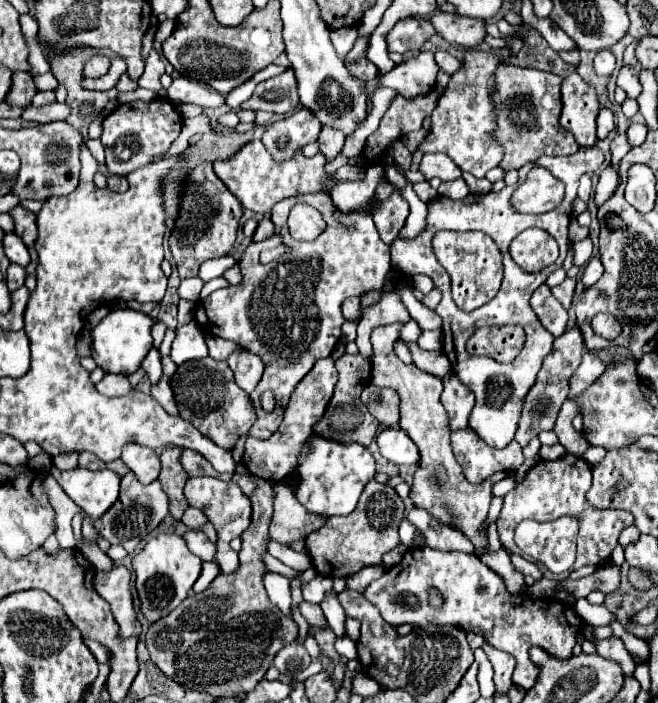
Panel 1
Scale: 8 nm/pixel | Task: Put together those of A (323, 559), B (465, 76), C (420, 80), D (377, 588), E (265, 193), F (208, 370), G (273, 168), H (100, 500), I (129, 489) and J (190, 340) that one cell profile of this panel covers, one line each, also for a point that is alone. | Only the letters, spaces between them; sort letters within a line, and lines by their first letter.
A
B
C
D
E G
F
H
I
J

